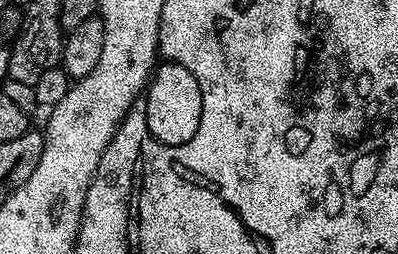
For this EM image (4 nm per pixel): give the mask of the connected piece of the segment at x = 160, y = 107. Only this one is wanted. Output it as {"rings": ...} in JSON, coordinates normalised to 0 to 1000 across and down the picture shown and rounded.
{"rings":[[[412,228],[374,295],[359,378],[329,409],[324,449],[354,449],[354,465],[364,465],[364,528],[374,528],[374,559],[394,559],[394,575],[415,575],[415,591],[455,591],[455,575],[475,575],[475,559],[505,528],[515,413],[515,339],[505,339],[505,307],[495,307],[465,244]]]}

